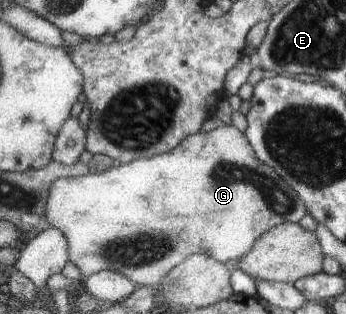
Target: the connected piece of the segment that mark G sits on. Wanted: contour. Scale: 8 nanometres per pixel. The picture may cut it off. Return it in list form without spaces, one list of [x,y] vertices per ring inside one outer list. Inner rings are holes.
[[[219,123],[211,131],[196,132],[185,137],[176,148],[168,152],[154,155],[148,158],[138,158],[128,163],[111,166],[101,173],[86,173],[80,177],[63,177],[54,179],[48,188],[46,197],[46,211],[44,217],[48,221],[50,228],[56,227],[64,239],[68,249],[68,261],[78,267],[79,275],[88,277],[100,269],[116,271],[124,277],[128,277],[137,286],[151,286],[157,288],[162,277],[164,277],[179,261],[185,259],[190,254],[202,254],[214,258],[223,264],[228,260],[246,255],[253,248],[253,245],[266,231],[275,225],[284,222],[297,223],[297,221],[307,212],[305,203],[298,197],[296,191],[284,180],[278,177],[277,173],[269,166],[265,165],[257,154],[253,152],[253,146],[249,145],[249,140],[245,134],[234,126]]]

